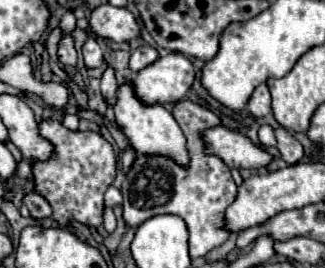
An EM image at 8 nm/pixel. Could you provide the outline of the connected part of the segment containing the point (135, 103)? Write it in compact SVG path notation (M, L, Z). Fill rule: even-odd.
M122 85L118 87L118 101L114 105L116 113L116 123L122 129L122 133L128 137L130 147L134 147L136 153L140 155L162 155L170 157L174 163L186 167L190 163L190 153L186 149L186 137L172 117L172 113L164 105L144 105L136 99L132 85Z

